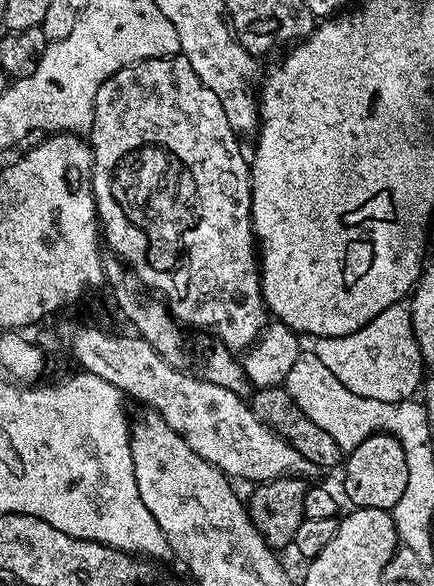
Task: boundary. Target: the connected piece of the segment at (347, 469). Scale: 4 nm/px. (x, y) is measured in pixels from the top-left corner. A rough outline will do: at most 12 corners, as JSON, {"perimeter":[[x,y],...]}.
{"perimeter":[[378,432],[346,453],[355,508],[392,510],[408,481],[405,451]]}

